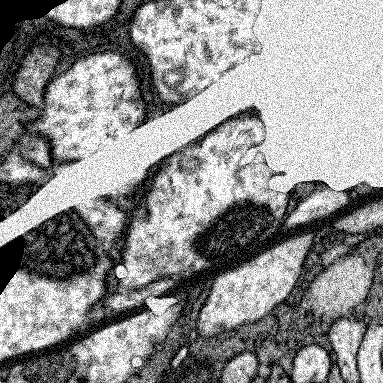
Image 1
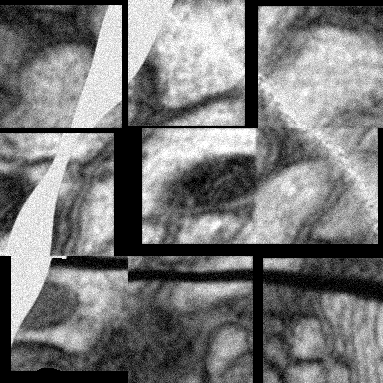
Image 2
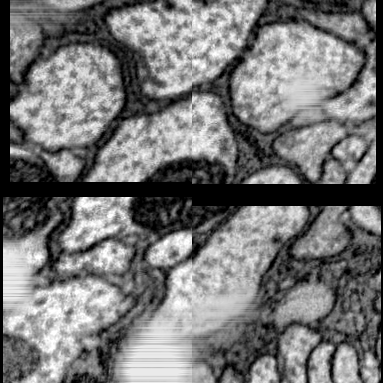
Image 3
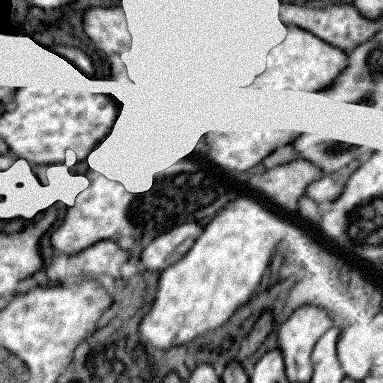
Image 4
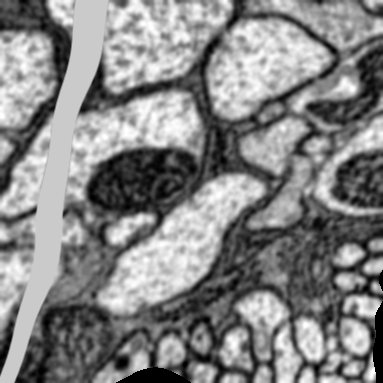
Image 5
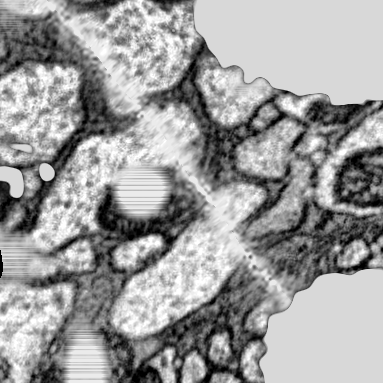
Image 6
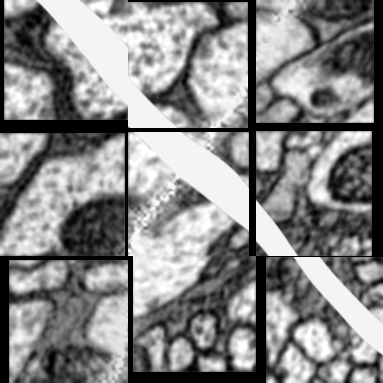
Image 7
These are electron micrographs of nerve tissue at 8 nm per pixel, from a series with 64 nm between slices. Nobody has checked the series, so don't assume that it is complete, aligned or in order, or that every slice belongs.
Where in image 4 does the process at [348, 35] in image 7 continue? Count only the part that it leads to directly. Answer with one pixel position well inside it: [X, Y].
[359, 94]

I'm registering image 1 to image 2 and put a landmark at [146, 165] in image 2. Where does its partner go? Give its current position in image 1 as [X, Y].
[150, 221]

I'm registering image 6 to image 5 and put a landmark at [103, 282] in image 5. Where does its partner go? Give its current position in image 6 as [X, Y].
[129, 306]

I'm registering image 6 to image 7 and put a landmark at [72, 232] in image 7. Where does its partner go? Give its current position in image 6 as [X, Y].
[99, 210]

